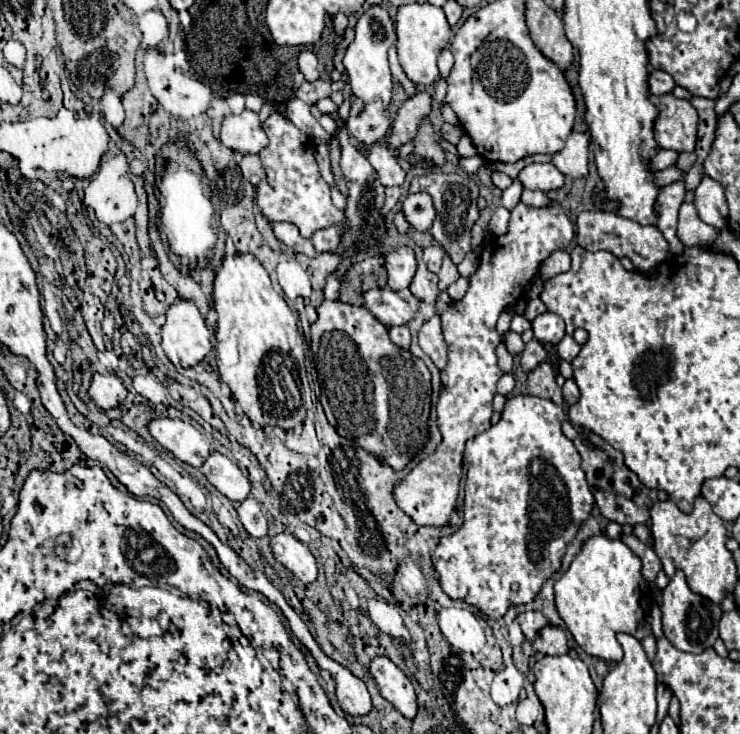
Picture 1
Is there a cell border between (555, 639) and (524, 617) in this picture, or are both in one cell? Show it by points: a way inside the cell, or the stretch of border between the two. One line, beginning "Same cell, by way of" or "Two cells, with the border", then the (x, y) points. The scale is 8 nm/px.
Two cells, with the border (532, 641), (537, 637), (537, 634), (543, 628), (545, 628), (545, 626), (550, 625)

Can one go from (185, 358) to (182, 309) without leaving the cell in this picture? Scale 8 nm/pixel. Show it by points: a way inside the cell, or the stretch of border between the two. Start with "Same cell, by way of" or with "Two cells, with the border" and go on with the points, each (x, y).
Same cell, by way of (182, 334)

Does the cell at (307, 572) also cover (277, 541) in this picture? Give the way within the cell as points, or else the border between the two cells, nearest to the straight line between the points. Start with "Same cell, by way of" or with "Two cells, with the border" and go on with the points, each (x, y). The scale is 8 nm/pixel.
Same cell, by way of (286, 543)

